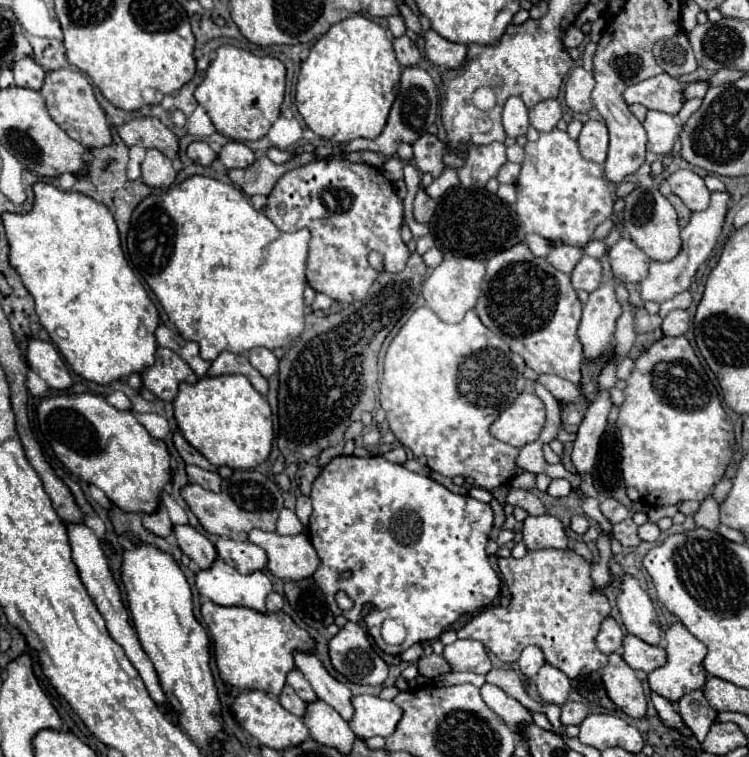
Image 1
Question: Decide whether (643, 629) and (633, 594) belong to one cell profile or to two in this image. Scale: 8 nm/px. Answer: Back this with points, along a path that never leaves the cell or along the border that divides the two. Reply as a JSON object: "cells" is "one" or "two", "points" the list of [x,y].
{"cells":"one","points":[[641,612]]}

